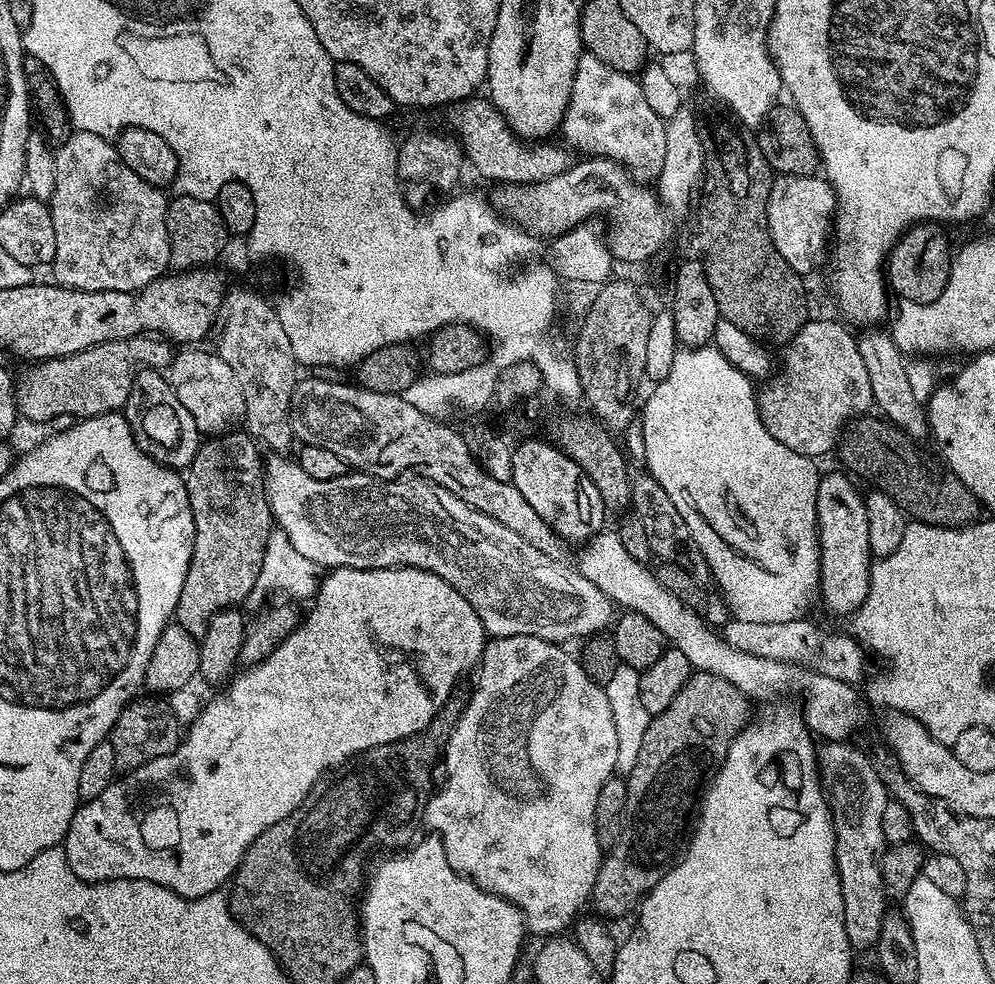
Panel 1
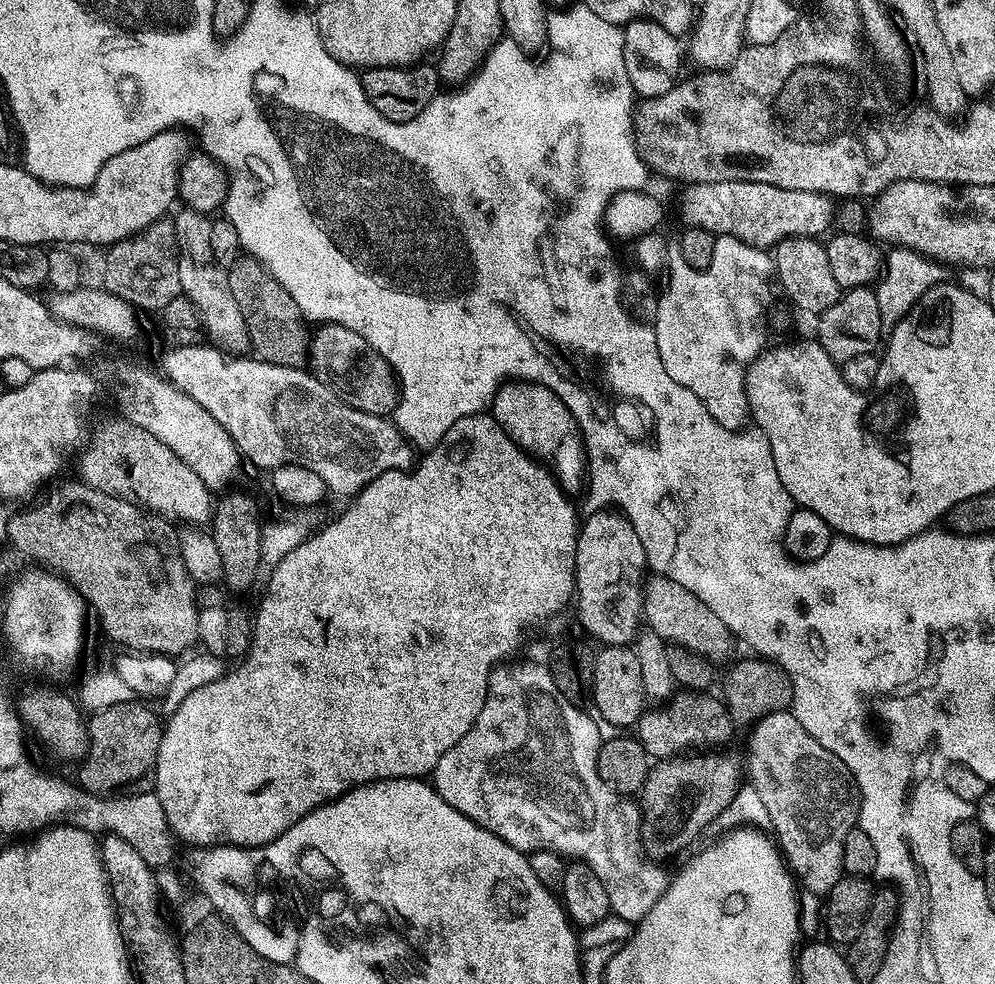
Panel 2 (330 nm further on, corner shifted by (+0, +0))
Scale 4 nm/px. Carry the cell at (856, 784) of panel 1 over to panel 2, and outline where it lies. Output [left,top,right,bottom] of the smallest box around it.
[746,711,858,894]

